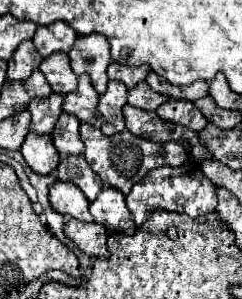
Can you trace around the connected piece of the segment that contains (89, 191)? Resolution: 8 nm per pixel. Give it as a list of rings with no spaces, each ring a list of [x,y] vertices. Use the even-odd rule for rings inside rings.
[[[83,155],[61,159],[61,163],[57,167],[57,177],[61,181],[75,183],[89,201],[95,201],[99,191],[103,189],[103,181],[99,181],[99,175],[87,165]]]

